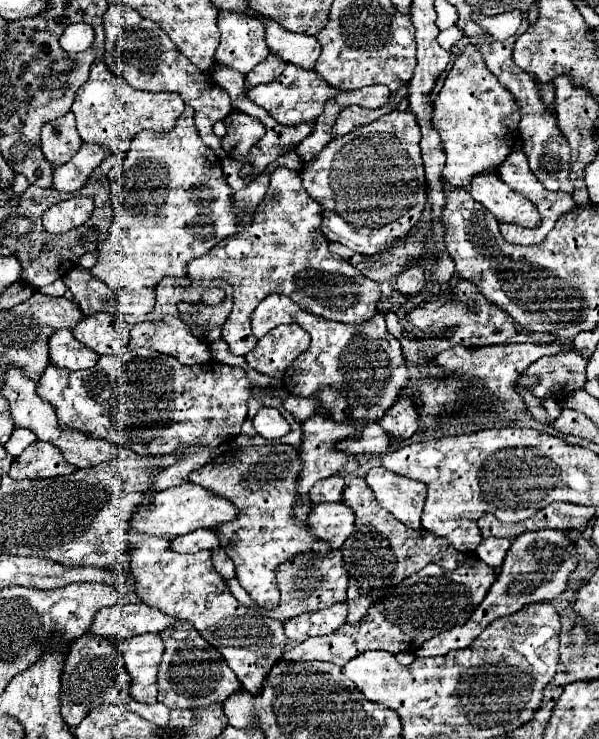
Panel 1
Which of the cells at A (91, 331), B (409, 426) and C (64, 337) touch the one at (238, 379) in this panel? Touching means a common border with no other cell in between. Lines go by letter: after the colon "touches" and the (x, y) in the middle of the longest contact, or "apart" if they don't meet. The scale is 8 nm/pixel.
A: touches (115, 355)
B: apart
C: touches (75, 370)

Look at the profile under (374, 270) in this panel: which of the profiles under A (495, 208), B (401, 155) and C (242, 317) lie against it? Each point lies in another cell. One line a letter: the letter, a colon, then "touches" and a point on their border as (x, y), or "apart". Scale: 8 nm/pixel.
A: apart
B: touches (364, 254)
C: touches (351, 265)

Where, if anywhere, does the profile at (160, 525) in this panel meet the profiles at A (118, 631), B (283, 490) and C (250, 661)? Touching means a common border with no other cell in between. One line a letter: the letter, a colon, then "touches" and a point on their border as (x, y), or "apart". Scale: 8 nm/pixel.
A: apart
B: touches (218, 496)
C: touches (149, 534)

